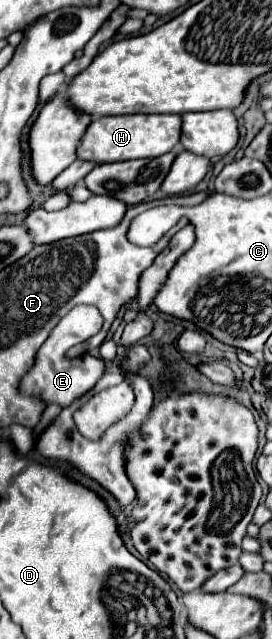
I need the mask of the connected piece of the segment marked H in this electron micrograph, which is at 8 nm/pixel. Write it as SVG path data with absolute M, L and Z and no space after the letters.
M119 115L93 119L87 127L77 155L95 163L113 163L141 157L159 157L175 151L181 137L181 115Z

